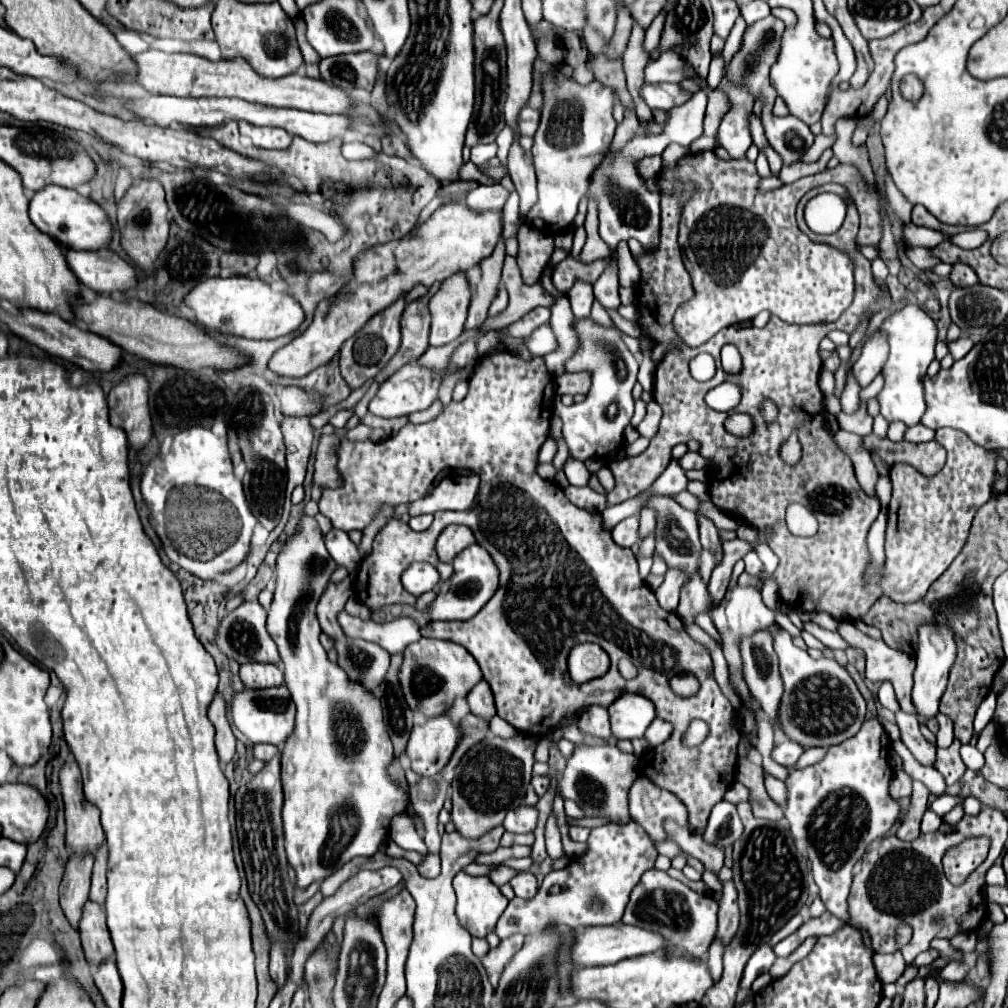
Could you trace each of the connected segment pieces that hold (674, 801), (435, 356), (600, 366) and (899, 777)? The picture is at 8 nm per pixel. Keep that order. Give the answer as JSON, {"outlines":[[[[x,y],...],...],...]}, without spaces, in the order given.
{"outlines":[[[[638,776],[634,780],[628,800],[630,800],[630,816],[642,828],[646,828],[648,836],[654,840],[666,838],[662,828],[664,818],[672,818],[678,824],[686,824],[686,808],[680,804],[680,800],[668,790],[656,786],[646,776]]],[[[478,330],[464,332],[454,344],[448,344],[448,346],[442,346],[442,348],[428,348],[428,352],[422,354],[418,364],[430,364],[430,368],[442,368],[442,364],[446,364],[446,356],[450,354],[450,350],[454,350],[462,340],[466,340],[470,336],[476,336],[476,334],[478,334]]],[[[574,318],[574,330],[578,334],[576,352],[564,362],[566,372],[590,372],[592,386],[582,404],[563,407],[555,402],[555,414],[562,418],[562,434],[570,448],[570,454],[578,460],[604,458],[622,444],[622,432],[630,424],[634,414],[632,386],[636,384],[638,362],[626,348],[622,334],[616,328],[602,326],[588,318]]],[[[904,770],[896,772],[890,782],[890,796],[894,800],[902,800],[902,798],[908,798],[910,794],[912,794],[912,778]]]]}

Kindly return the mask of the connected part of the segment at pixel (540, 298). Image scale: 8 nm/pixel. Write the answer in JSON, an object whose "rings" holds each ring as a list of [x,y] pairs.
{"rings":[[[506,255],[504,260],[504,270],[502,270],[502,282],[510,294],[510,304],[506,310],[502,310],[496,316],[488,316],[488,320],[480,326],[480,332],[490,332],[490,330],[500,330],[512,324],[514,320],[520,320],[524,314],[538,306],[548,306],[552,300],[546,296],[546,290],[540,284],[528,286],[522,282],[520,270],[516,259]]]}

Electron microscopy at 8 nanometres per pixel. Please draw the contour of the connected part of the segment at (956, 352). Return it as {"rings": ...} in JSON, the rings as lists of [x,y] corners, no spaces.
{"rings":[[[960,336],[960,338],[954,340],[954,342],[948,342],[948,350],[950,350],[950,354],[954,356],[954,360],[964,358],[964,356],[970,352],[972,346],[974,346],[974,342],[972,342],[970,338],[964,338],[964,336]]]}

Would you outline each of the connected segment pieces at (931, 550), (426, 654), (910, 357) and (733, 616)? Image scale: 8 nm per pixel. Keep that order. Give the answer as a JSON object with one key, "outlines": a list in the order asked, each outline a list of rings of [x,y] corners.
{"outlines":[[[[954,428],[936,430],[936,442],[946,450],[946,464],[934,478],[926,478],[906,462],[898,462],[889,470],[892,497],[888,506],[888,530],[886,530],[886,578],[882,590],[890,598],[922,598],[930,584],[942,576],[942,572],[954,562],[966,544],[974,514],[982,504],[992,498],[992,484],[996,478],[996,462],[1000,454],[985,451],[968,436]]],[[[420,638],[418,642],[406,646],[404,660],[398,672],[404,700],[410,710],[422,712],[426,718],[440,716],[446,712],[458,696],[466,696],[470,688],[482,678],[478,662],[466,652],[466,648],[436,638]]],[[[904,306],[902,310],[888,316],[880,330],[886,334],[890,344],[890,354],[886,358],[886,364],[882,368],[884,376],[884,388],[880,390],[878,404],[880,414],[888,422],[902,422],[908,428],[920,424],[920,418],[926,412],[926,400],[924,400],[924,386],[922,378],[926,376],[926,368],[934,360],[934,346],[936,346],[936,324],[934,320],[920,308],[920,306]]],[[[734,586],[726,592],[724,600],[712,610],[712,620],[722,636],[722,642],[724,642],[724,656],[728,660],[728,666],[730,666],[730,680],[732,680],[732,686],[736,688],[736,692],[740,694],[740,698],[748,698],[750,692],[748,688],[744,686],[744,680],[742,680],[742,664],[740,664],[740,656],[738,656],[738,638],[744,636],[744,634],[752,634],[756,630],[764,630],[768,624],[774,622],[774,614],[772,610],[768,610],[764,604],[762,604],[762,596],[760,596],[760,588],[758,586]]]]}

